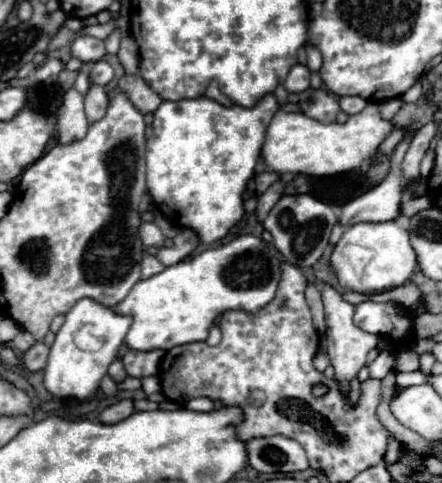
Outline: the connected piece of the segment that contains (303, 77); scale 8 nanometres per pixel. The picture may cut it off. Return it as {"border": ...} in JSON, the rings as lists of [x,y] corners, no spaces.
{"border":[[[306,64],[292,66],[288,78],[284,80],[284,86],[286,86],[288,92],[294,92],[294,94],[306,90],[310,86],[310,70],[308,70],[308,66]]]}

